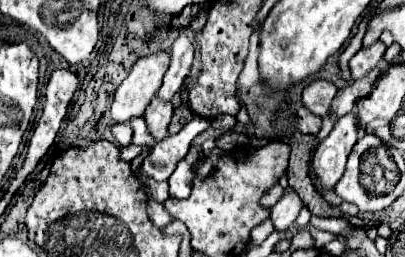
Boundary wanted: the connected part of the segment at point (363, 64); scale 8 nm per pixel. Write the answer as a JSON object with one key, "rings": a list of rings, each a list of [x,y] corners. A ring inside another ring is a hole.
{"rings":[[[380,40],[376,44],[372,44],[372,48],[364,48],[364,50],[356,52],[356,56],[350,60],[352,80],[362,78],[366,72],[370,72],[372,68],[376,68],[378,62],[382,60],[384,52],[386,52],[386,46],[380,44]]]}

